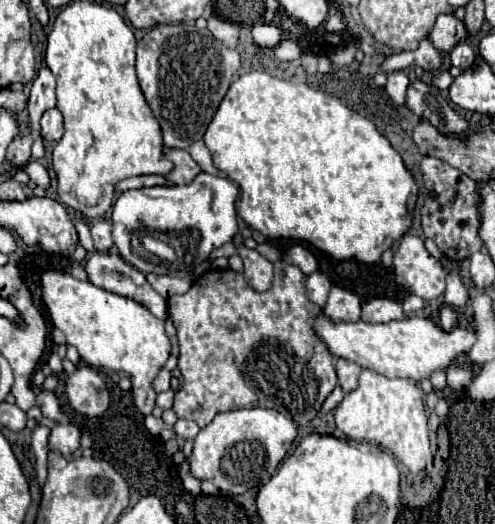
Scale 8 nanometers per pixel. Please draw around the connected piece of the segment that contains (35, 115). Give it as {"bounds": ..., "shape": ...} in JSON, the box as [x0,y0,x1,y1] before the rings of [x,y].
{"bounds":[27,67,55,137],"shape":[[[41,67],[37,71],[37,77],[33,81],[31,95],[27,101],[27,111],[29,111],[31,123],[33,123],[33,135],[35,137],[39,137],[41,115],[51,107],[55,107],[55,77],[47,67]]]}

